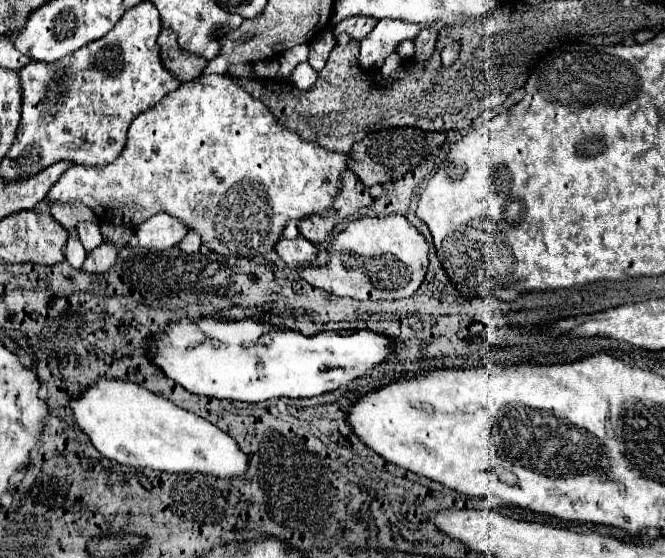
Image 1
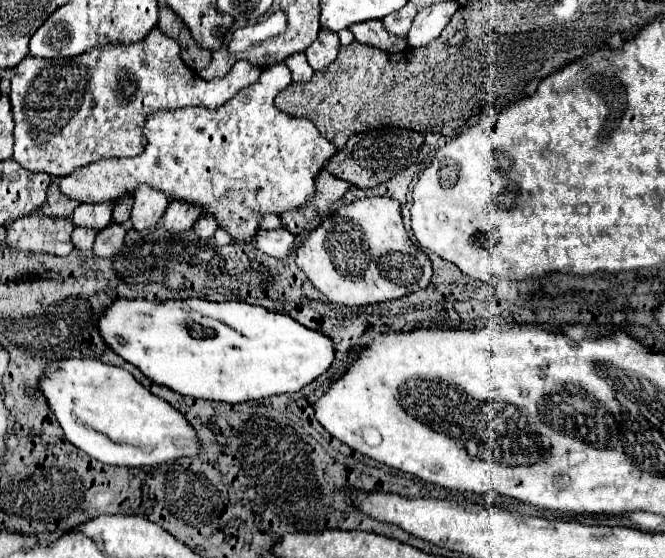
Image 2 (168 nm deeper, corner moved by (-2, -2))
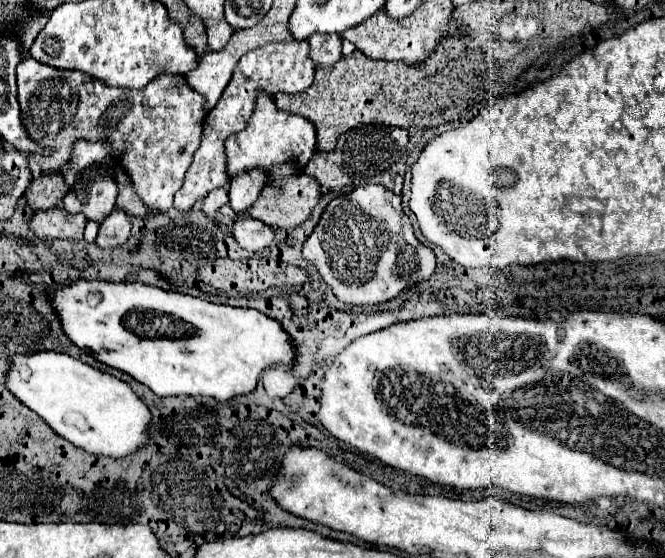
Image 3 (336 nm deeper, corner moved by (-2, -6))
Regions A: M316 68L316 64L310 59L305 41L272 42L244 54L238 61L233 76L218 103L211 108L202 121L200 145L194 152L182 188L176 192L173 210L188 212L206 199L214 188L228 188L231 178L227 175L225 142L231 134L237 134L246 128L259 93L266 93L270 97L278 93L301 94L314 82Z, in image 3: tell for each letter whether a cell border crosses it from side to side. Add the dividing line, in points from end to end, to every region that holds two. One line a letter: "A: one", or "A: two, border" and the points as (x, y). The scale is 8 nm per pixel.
A: one

